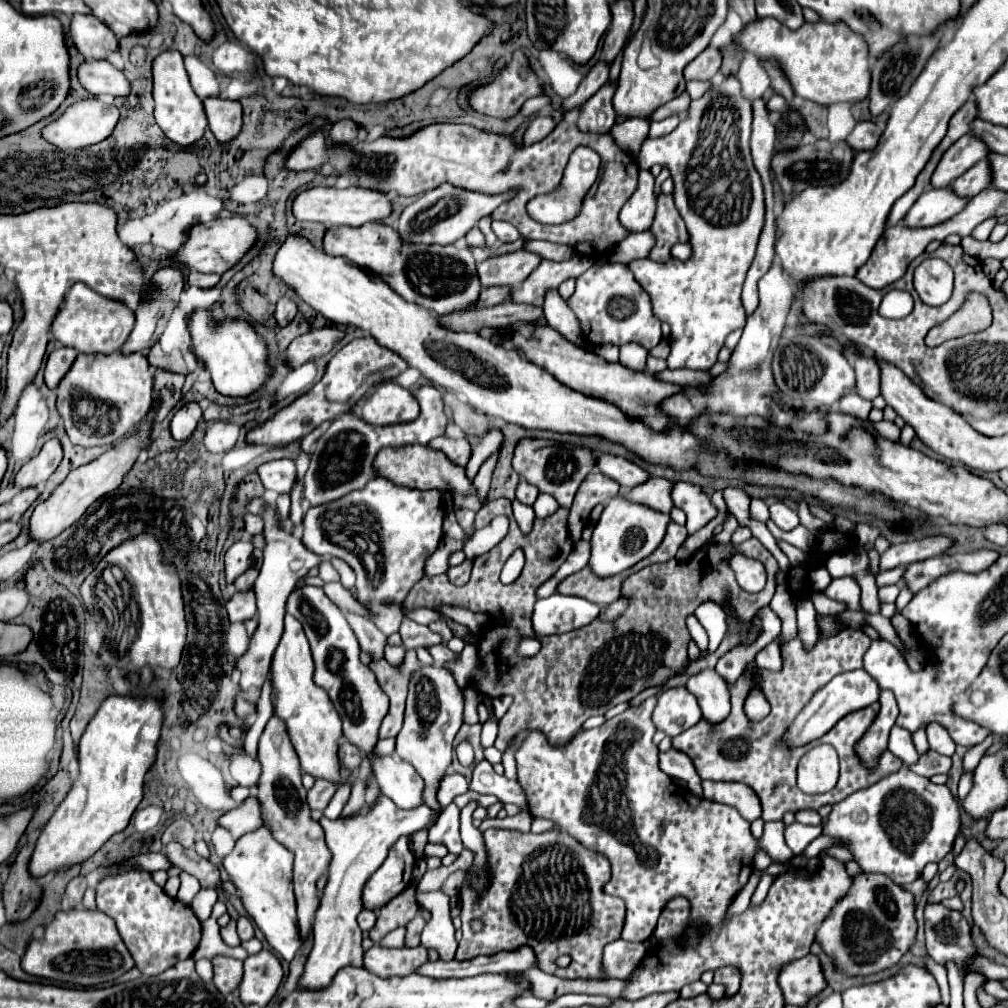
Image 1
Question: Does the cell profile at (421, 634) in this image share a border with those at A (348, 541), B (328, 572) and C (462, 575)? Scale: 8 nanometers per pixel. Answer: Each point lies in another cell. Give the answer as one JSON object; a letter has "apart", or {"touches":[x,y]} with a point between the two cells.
{"A":{"touches":[400,623]},"B":"apart","C":"apart"}

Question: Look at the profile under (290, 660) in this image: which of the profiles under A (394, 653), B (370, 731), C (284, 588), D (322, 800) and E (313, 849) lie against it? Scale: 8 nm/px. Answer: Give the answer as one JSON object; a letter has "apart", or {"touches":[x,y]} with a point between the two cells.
{"A":"apart","B":{"touches":[314,670]},"C":{"touches":[278,643]},"D":{"touches":[327,780]},"E":{"touches":[290,741]}}

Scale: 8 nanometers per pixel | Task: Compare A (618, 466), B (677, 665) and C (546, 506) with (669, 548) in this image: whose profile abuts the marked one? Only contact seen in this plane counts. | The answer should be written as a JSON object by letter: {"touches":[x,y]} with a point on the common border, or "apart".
{"A":"apart","B":{"touches":[653,563]},"C":"apart"}

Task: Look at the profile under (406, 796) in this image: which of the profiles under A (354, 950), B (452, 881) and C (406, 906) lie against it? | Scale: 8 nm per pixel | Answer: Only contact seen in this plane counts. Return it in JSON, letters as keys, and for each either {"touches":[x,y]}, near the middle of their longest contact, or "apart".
{"A":{"touches":[397,806]},"B":"apart","C":"apart"}

